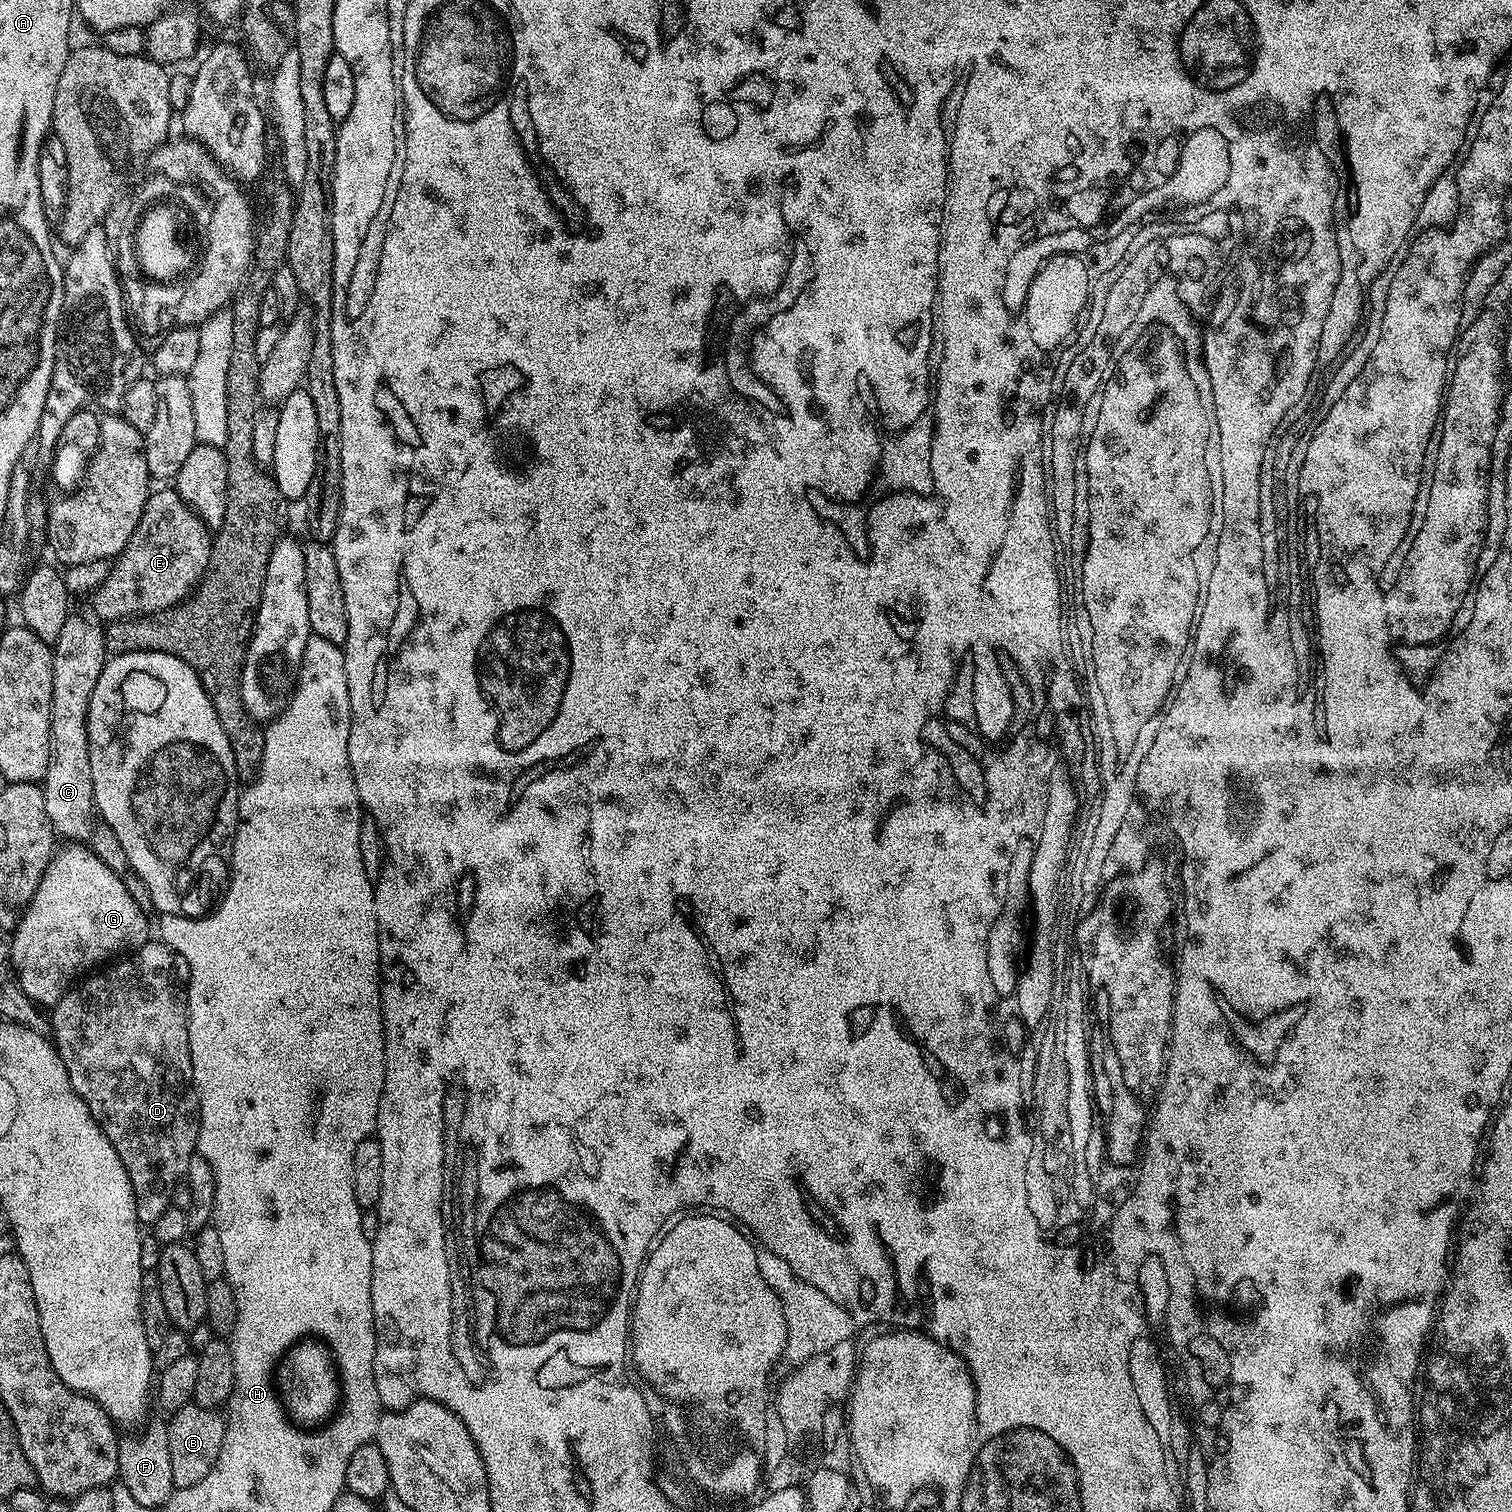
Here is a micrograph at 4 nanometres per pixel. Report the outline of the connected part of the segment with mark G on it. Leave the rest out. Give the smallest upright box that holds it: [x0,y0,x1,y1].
[10,847,150,1006]

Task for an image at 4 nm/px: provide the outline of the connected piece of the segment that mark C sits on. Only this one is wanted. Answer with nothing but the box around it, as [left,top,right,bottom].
[42,614,106,842]

